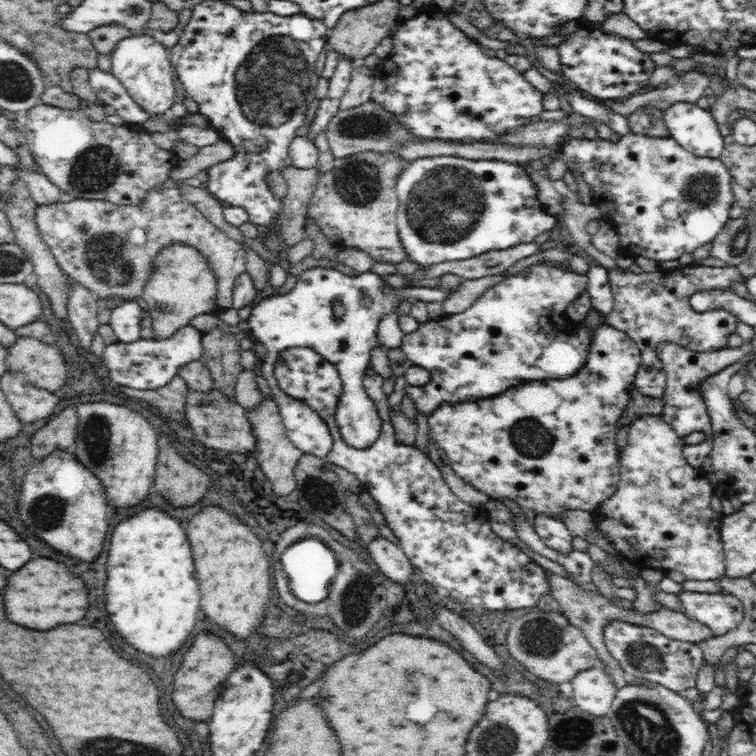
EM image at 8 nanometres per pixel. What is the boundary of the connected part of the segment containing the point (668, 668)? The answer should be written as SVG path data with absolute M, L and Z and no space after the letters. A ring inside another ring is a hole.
M617 620L604 628L604 642L624 672L636 678L657 682L658 685L675 690L679 694L688 688L696 688L696 678L705 662L704 653L696 643L674 640L654 628L629 626Z

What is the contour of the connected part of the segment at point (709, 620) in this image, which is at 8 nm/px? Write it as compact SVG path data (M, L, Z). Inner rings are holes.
M685 588L678 595L682 613L702 622L716 637L734 630L743 619L742 601L734 595L690 592Z

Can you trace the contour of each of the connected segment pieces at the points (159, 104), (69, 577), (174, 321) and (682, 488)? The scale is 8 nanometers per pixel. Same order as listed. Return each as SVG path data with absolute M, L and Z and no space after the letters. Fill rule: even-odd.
M133 32L128 38L117 42L111 52L111 74L116 76L128 91L128 95L148 113L163 115L177 99L174 91L175 71L169 55L169 50L153 36Z
M40 558L22 566L10 576L8 588L2 592L6 614L12 622L32 630L52 630L58 624L76 624L88 614L88 592L82 578L74 576L62 562Z
M172 243L165 246L153 260L153 268L141 296L146 300L152 318L155 338L171 337L179 328L189 324L198 314L218 313L216 290L218 281L208 267L206 257L194 246Z
M642 416L628 425L628 444L621 447L620 482L616 492L593 513L599 532L615 544L620 556L641 568L682 572L686 580L714 580L724 576L725 553L719 526L722 514L711 509L712 486L682 456L684 442L661 416Z

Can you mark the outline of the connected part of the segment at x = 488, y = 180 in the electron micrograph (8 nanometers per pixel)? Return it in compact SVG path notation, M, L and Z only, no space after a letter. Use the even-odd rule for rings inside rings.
M457 156L417 158L407 162L404 170L400 173L400 178L397 178L395 182L395 187L399 203L397 211L398 235L400 235L400 241L402 241L404 249L406 249L406 253L408 253L408 261L418 263L422 271L434 263L440 264L446 261L466 260L467 258L480 256L480 254L484 254L489 250L504 250L512 248L514 245L518 246L518 244L533 242L536 236L540 236L543 232L552 231L557 224L555 215L548 213L548 210L546 210L547 205L540 199L540 188L532 182L532 179L523 167L516 163L512 164L511 162L501 160L470 160Z

